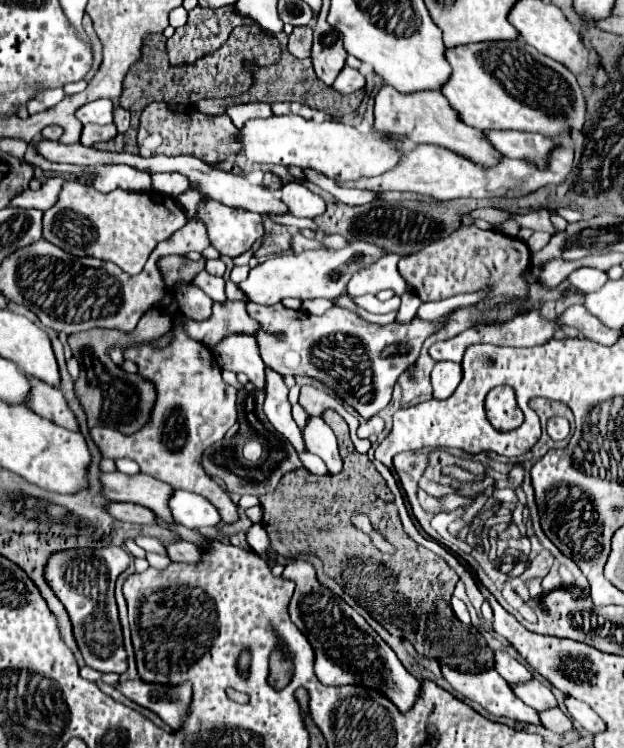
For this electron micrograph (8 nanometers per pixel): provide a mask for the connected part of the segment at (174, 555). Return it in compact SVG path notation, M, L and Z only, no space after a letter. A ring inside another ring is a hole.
M176 539L172 543L168 543L168 555L172 561L182 561L182 563L198 563L200 557L204 557L204 551L194 545L194 543L186 543L182 539Z

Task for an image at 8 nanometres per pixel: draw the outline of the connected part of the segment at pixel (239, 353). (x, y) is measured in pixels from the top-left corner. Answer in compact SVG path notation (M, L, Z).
M230 335L214 349L216 361L222 365L222 369L232 369L234 373L246 373L250 383L264 391L264 377L266 377L266 365L260 357L256 337L252 335Z

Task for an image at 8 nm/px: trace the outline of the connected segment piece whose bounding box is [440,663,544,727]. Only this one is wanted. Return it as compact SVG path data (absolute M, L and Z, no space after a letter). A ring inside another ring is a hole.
M440 663L440 669L442 669L442 675L446 677L446 681L454 687L456 693L460 693L462 697L482 705L488 713L496 715L496 717L506 717L506 719L514 719L514 721L522 721L522 723L532 723L536 727L544 727L540 725L540 715L536 709L528 709L528 705L524 705L516 693L512 693L512 687L508 685L508 681L504 681L500 677L498 671L490 669L490 671L484 671L484 673L478 673L478 675L472 675L472 673L460 673L456 669L450 669L448 665L442 665Z

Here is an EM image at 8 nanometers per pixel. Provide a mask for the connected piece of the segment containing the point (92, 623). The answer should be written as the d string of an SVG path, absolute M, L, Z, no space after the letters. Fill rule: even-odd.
M104 547L104 549L72 549L72 551L56 553L50 557L50 561L46 565L46 581L52 585L54 593L68 609L68 615L70 615L72 627L74 627L74 635L76 635L76 643L82 651L82 657L88 667L92 667L100 673L112 671L112 673L122 675L128 669L128 655L126 655L124 641L122 641L122 627L120 627L118 607L116 607L116 599L114 599L114 585L116 585L118 575L122 571L126 571L130 563L132 563L132 559L122 547Z

